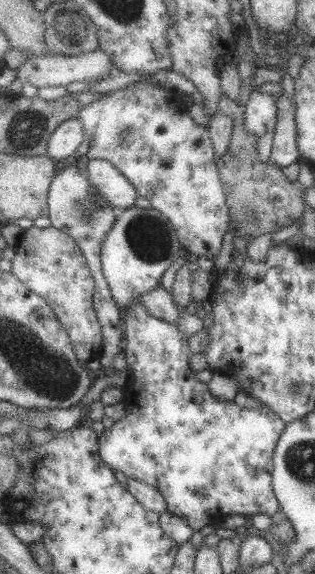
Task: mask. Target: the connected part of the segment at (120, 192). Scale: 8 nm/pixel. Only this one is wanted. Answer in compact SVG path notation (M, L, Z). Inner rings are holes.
M102 158L91 159L87 172L95 188L104 198L108 198L108 202L117 210L126 212L137 206L136 202L140 198L140 192L114 162Z

